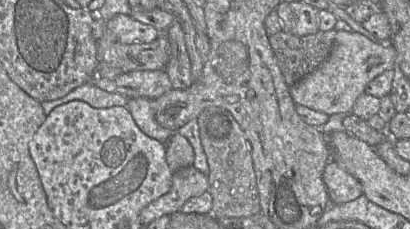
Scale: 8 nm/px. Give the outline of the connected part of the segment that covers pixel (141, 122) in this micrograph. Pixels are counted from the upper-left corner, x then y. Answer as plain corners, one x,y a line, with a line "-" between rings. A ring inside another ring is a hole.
132,98
128,100
126,108
137,127
145,135
165,144
171,137
173,131
157,123
151,101
148,98

